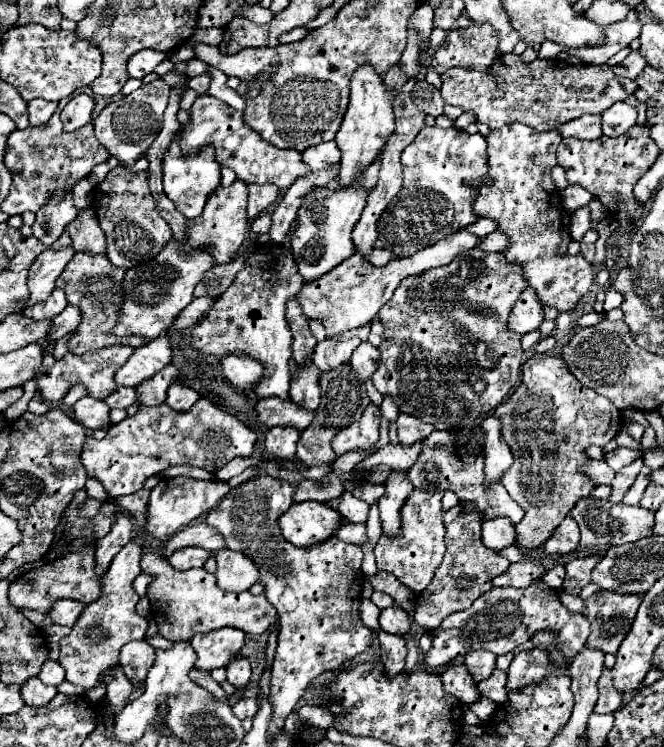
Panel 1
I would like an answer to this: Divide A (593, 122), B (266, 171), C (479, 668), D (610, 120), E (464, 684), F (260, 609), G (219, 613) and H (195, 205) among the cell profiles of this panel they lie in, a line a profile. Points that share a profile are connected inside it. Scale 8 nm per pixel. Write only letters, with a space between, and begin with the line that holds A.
A
B
C
D
E
F G
H

